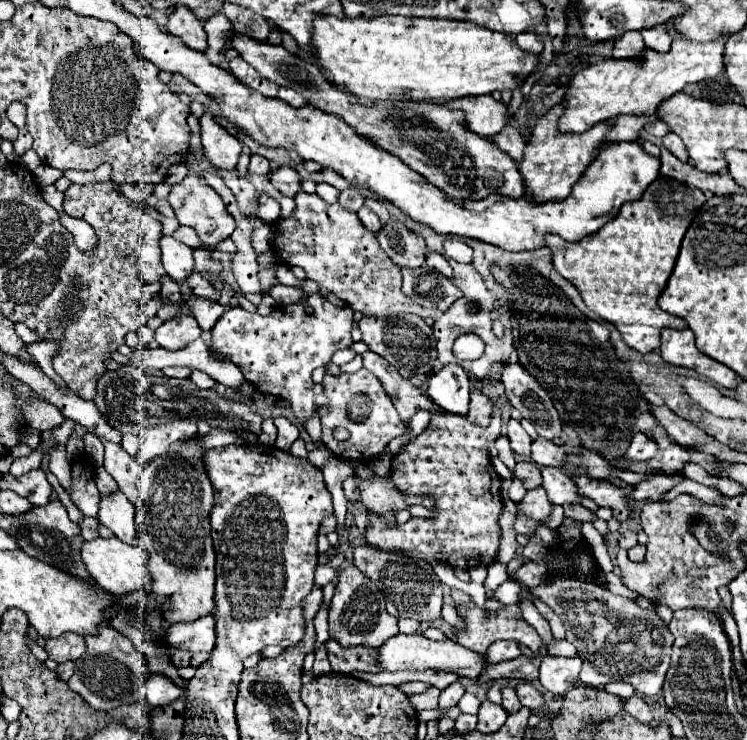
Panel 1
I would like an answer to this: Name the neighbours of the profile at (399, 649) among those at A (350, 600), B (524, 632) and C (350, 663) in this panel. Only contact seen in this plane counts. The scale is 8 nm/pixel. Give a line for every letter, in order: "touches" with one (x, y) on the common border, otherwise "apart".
A: touches (386, 639)
B: touches (469, 648)
C: touches (374, 659)

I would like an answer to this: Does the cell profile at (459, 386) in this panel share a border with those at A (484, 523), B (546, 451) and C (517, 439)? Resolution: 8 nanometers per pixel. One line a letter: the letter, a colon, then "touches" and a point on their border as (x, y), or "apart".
A: touches (453, 412)
B: apart
C: apart

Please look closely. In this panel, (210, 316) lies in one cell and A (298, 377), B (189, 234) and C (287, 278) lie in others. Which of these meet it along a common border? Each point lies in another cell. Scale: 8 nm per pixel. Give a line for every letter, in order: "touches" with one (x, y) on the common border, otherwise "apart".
A: touches (217, 320)
B: apart
C: apart

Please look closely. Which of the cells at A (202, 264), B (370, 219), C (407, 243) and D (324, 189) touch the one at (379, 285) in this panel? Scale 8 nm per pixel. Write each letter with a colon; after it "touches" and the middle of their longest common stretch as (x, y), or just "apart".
A: apart
B: touches (364, 226)
C: touches (386, 254)
D: touches (324, 200)

